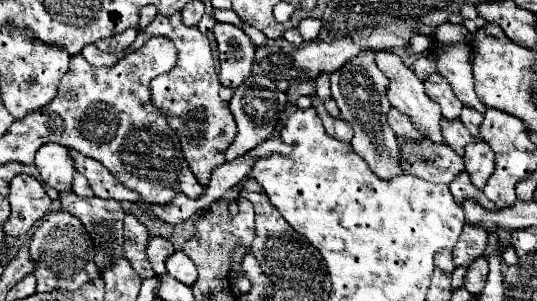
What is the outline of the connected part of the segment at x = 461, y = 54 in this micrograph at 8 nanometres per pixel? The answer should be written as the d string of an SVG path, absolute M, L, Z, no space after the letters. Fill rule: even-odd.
M434 42L430 52L438 52L438 72L450 82L456 98L480 114L486 112L486 106L478 100L474 92L474 82L472 82L472 68L468 62L470 56L470 46L466 42L456 42L450 46L444 46L440 42Z

